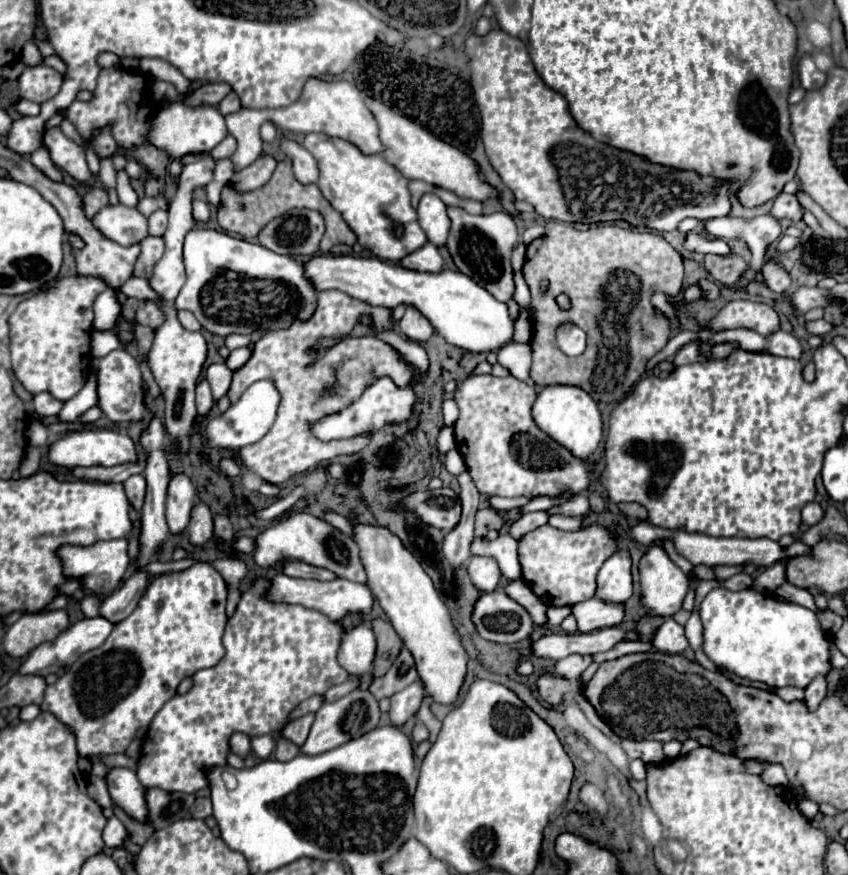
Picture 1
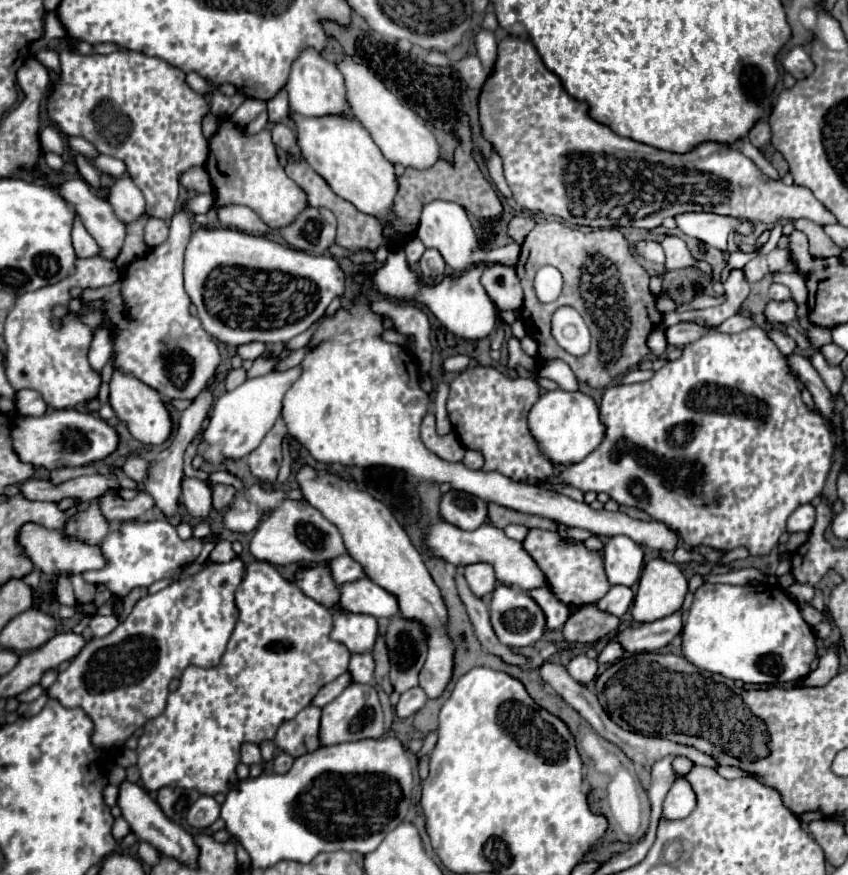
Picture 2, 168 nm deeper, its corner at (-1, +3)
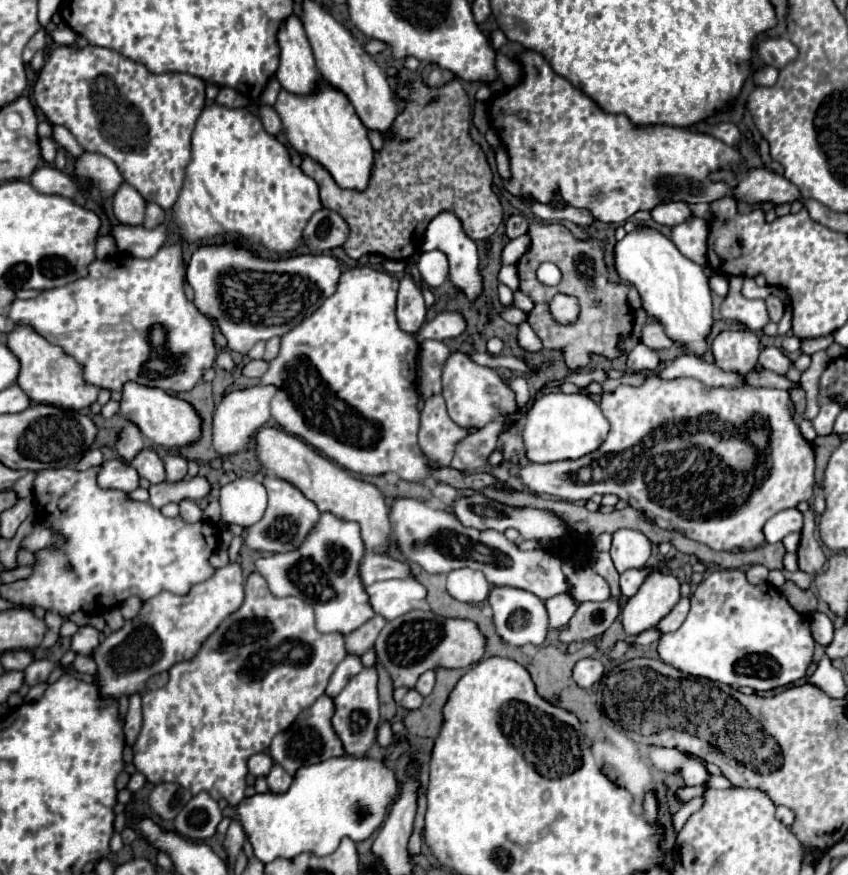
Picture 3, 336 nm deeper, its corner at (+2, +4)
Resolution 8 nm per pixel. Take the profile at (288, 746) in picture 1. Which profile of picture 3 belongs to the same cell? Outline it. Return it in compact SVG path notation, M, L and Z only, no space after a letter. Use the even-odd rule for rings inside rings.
M273 764L271 772L267 774L267 784L271 792L285 792L291 786L291 780L291 774L287 774L279 764Z

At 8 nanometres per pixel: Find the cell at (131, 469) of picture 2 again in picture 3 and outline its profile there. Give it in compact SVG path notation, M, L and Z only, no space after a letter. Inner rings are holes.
M127 424L127 426L123 428L123 432L121 432L121 436L119 436L115 448L117 448L117 454L119 454L125 462L131 462L131 460L143 450L143 446L145 446L145 440L143 440L139 428L133 426L133 424Z

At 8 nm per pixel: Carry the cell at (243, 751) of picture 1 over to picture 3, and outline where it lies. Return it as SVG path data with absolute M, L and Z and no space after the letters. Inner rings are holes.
M259 752L259 754L253 754L253 756L249 758L247 766L249 766L249 772L251 772L253 776L265 776L265 774L271 770L273 760L271 760L269 754Z

